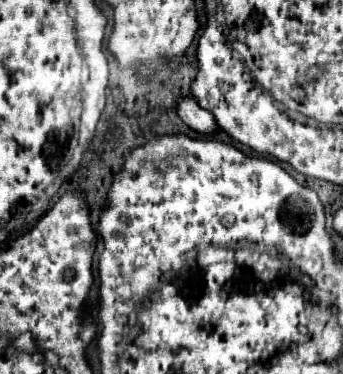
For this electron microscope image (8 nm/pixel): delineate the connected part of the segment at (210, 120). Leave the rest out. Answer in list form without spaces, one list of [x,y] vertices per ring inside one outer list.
[[[192,98],[180,100],[180,104],[178,104],[178,116],[182,118],[184,124],[188,124],[192,130],[196,130],[200,134],[218,132],[216,118],[208,110],[200,108]]]

